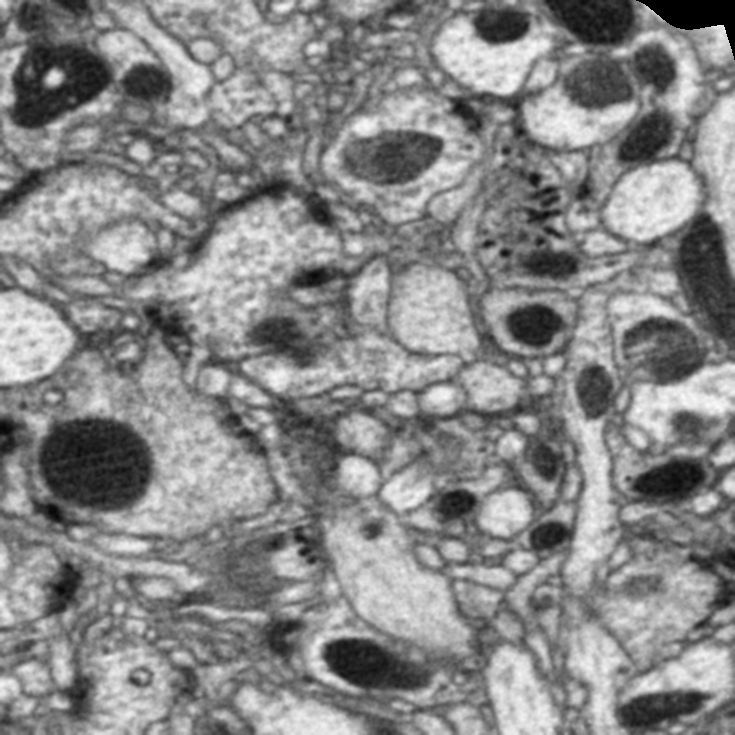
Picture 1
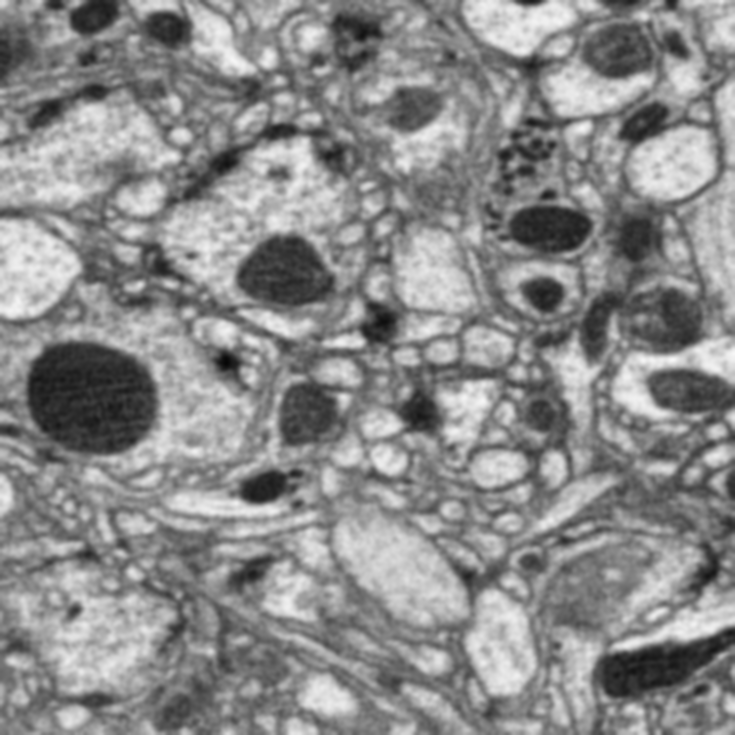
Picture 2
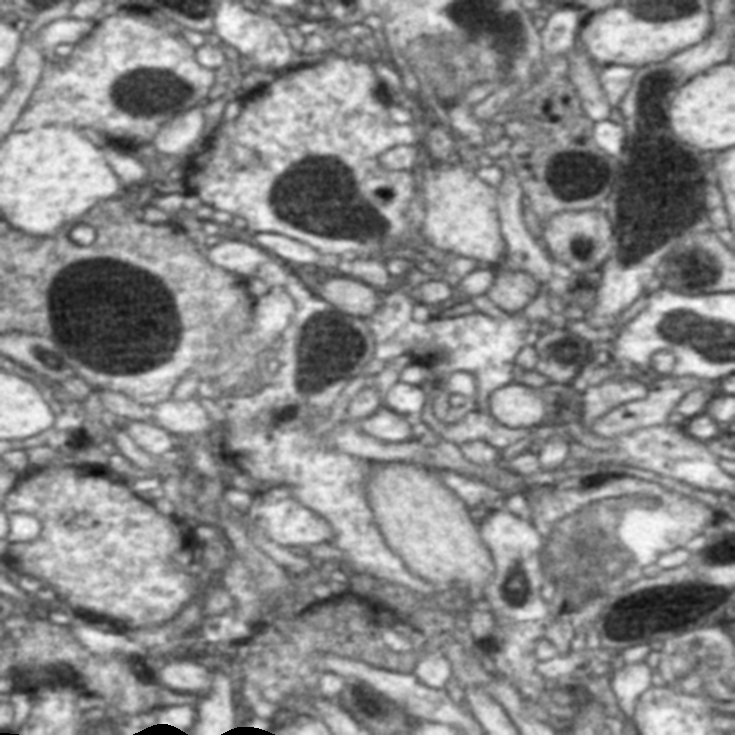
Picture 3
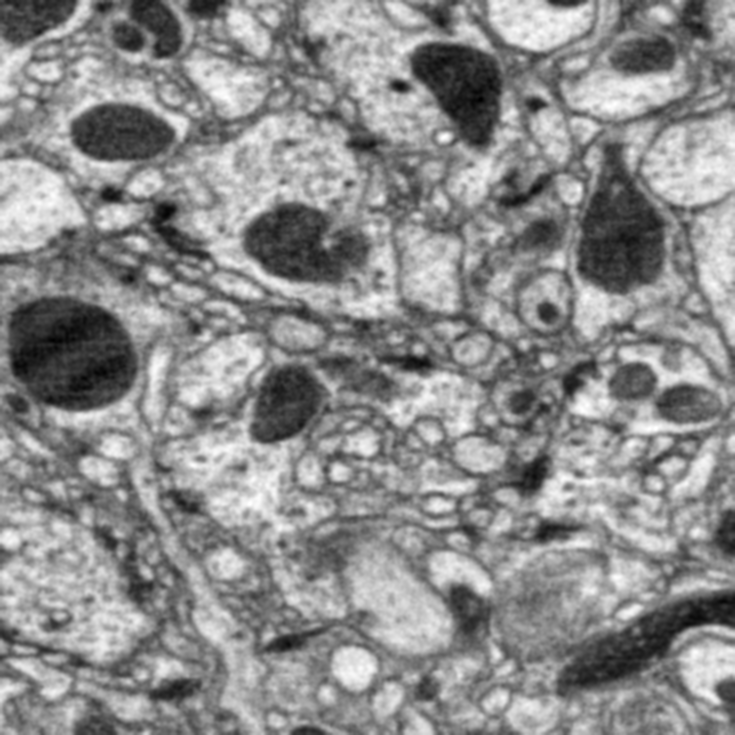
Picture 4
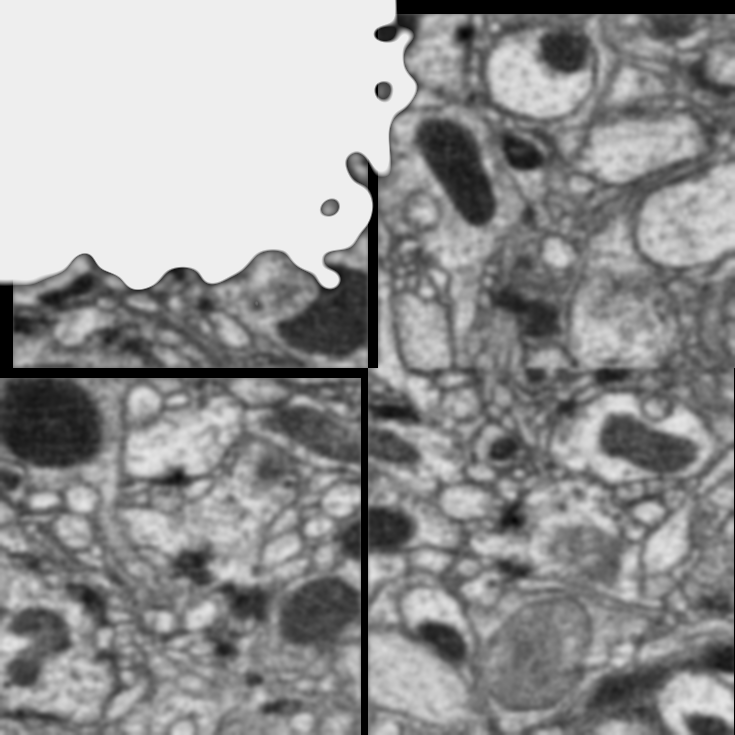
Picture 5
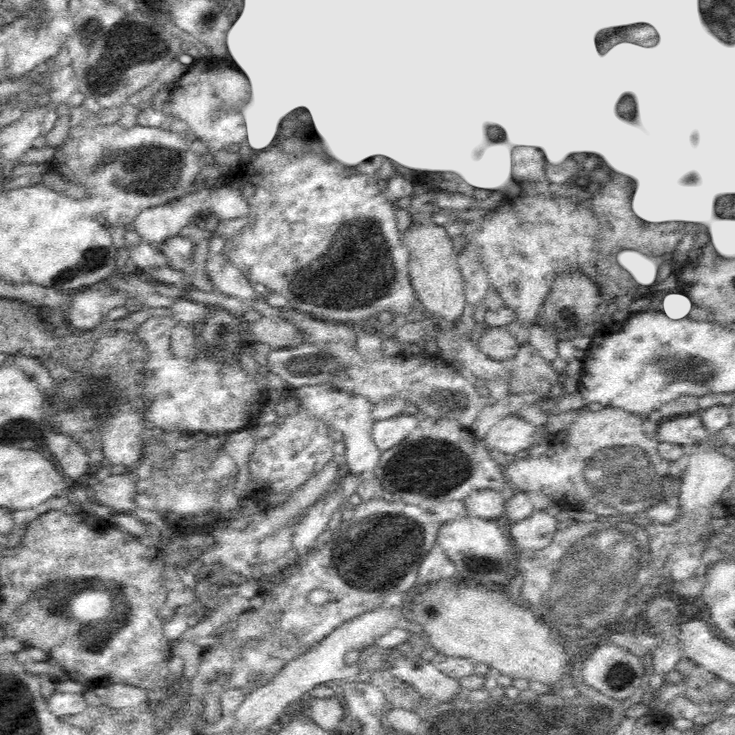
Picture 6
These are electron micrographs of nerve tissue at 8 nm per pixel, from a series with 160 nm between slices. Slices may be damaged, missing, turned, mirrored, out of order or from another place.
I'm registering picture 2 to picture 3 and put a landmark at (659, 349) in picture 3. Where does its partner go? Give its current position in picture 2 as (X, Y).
(637, 404)

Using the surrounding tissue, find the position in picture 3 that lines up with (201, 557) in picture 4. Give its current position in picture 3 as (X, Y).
(249, 517)

